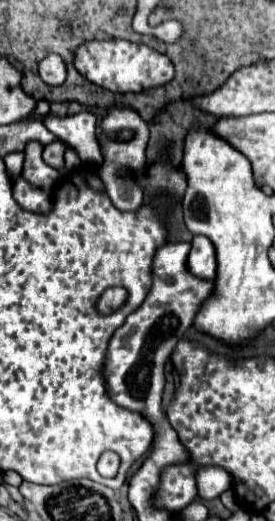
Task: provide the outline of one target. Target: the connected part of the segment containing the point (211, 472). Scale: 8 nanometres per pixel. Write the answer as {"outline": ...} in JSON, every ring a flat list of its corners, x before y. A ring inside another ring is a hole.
{"outline":[[215,465,197,467,195,479,197,479,199,495,203,495,203,499,217,499,223,491,233,487,233,475,227,469]]}

